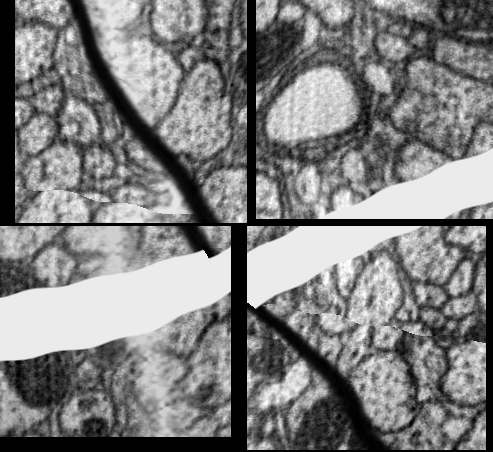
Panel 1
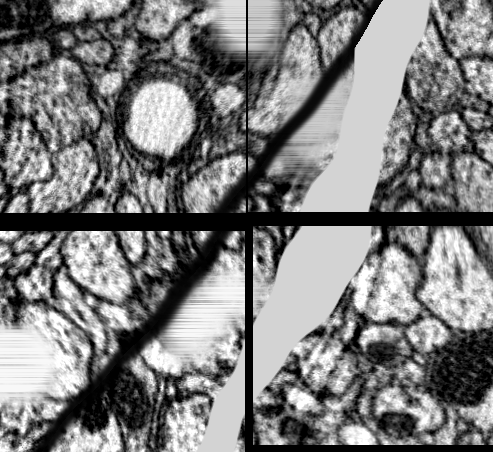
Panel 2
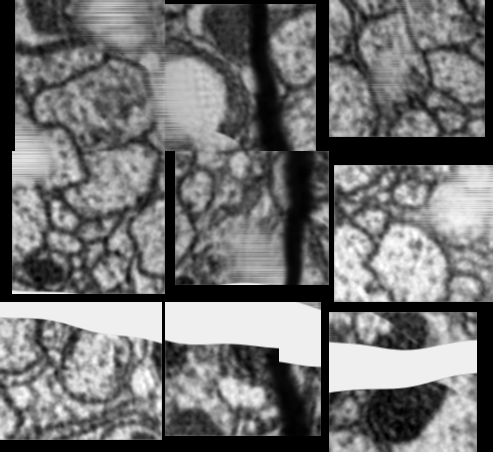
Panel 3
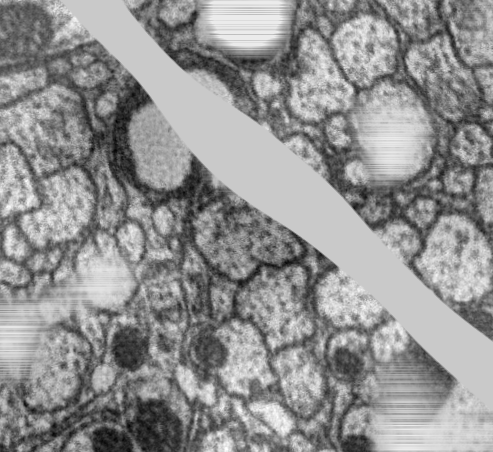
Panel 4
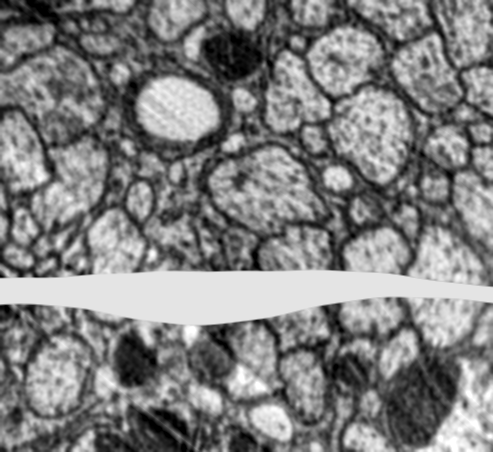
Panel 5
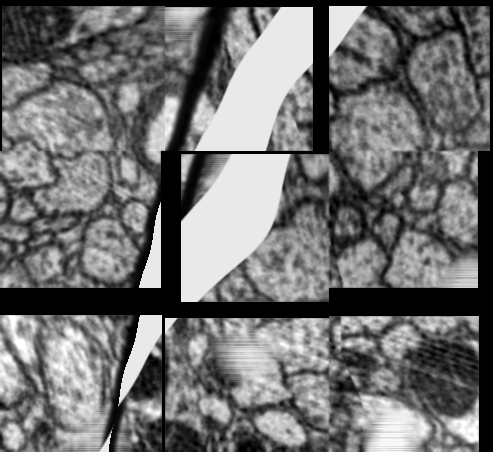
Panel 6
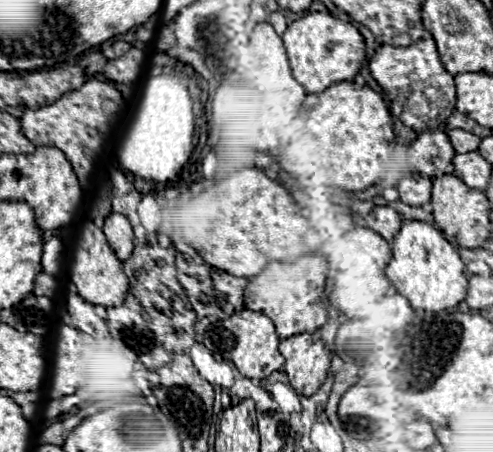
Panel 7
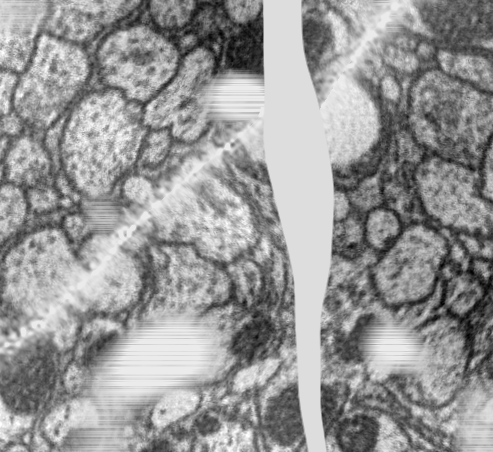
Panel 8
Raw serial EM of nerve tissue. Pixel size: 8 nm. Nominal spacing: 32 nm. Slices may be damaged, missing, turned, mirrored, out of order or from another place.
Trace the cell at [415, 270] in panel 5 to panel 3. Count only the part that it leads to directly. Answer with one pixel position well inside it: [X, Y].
[410, 265]

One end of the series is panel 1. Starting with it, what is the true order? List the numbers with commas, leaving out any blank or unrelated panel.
1, 2, 7, 4, 3, 8, 5, 6

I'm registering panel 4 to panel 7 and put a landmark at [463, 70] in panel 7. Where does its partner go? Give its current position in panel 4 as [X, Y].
[480, 62]

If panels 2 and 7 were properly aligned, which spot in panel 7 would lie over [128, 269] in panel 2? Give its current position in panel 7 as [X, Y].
[121, 268]

